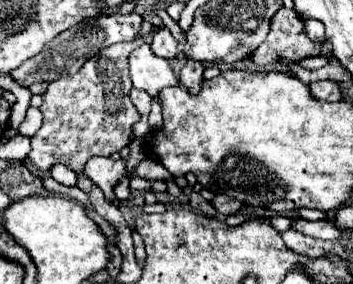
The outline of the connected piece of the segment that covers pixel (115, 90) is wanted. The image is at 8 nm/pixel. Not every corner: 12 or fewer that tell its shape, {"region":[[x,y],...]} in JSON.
{"region":[[114,44],[42,96],[28,158],[82,174],[130,146],[140,120]]}

